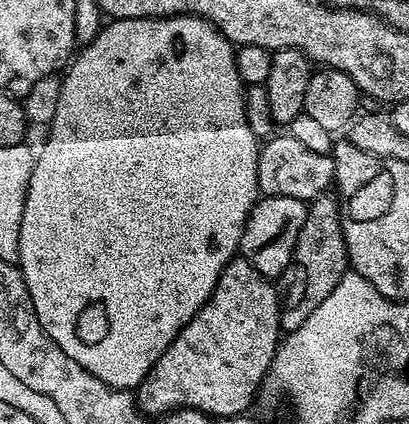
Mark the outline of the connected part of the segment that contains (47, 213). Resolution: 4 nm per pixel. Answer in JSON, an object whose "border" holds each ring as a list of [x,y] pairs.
{"border":[[[164,16],[158,20],[113,20],[106,23],[100,34],[72,57],[71,63],[64,69],[60,81],[61,89],[59,90],[59,103],[55,105],[55,118],[47,125],[49,137],[46,138],[45,145],[36,153],[35,170],[31,170],[31,182],[27,186],[27,202],[23,206],[23,222],[19,226],[17,260],[23,278],[27,282],[27,290],[31,294],[35,314],[39,318],[39,326],[43,326],[43,330],[52,338],[55,346],[59,346],[59,350],[63,350],[63,354],[67,354],[67,358],[75,358],[75,362],[79,362],[79,366],[83,366],[83,370],[87,370],[91,374],[95,374],[95,378],[107,382],[107,386],[136,390],[143,382],[143,378],[147,378],[151,366],[155,366],[155,362],[159,362],[159,358],[165,353],[167,346],[171,346],[173,339],[181,333],[183,326],[187,326],[187,322],[191,322],[191,318],[195,318],[195,314],[204,306],[207,298],[211,298],[211,294],[219,282],[219,274],[223,274],[225,267],[238,255],[243,226],[259,199],[257,186],[259,137],[251,130],[251,126],[247,126],[245,117],[246,85],[242,84],[239,78],[234,45],[230,44],[227,37],[218,32],[212,24],[200,20],[198,16]]]}

